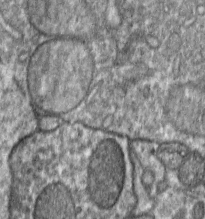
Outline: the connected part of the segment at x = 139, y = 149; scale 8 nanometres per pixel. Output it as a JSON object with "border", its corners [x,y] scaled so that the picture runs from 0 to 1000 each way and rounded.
{"border":[[[659,635],[634,644],[634,689],[683,735],[702,776],[746,790],[751,813],[741,840],[722,854],[727,895],[751,904],[771,881],[776,840],[805,822],[815,767],[766,712],[780,658],[756,644]]]}

